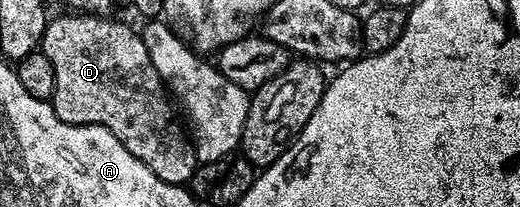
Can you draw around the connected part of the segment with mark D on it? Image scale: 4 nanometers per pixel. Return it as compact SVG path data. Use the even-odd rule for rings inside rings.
M72 16L50 20L40 45L41 53L52 60L56 71L56 92L52 105L56 116L69 126L103 126L154 173L169 186L189 187L194 173L199 168L198 154L191 139L186 139L180 123L174 119L163 80L152 64L152 56L145 48L144 40L137 29L125 26L122 22L95 16Z

